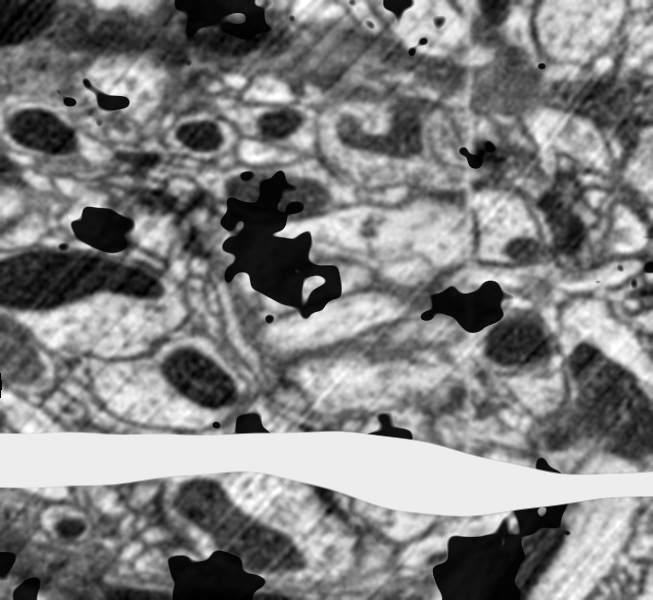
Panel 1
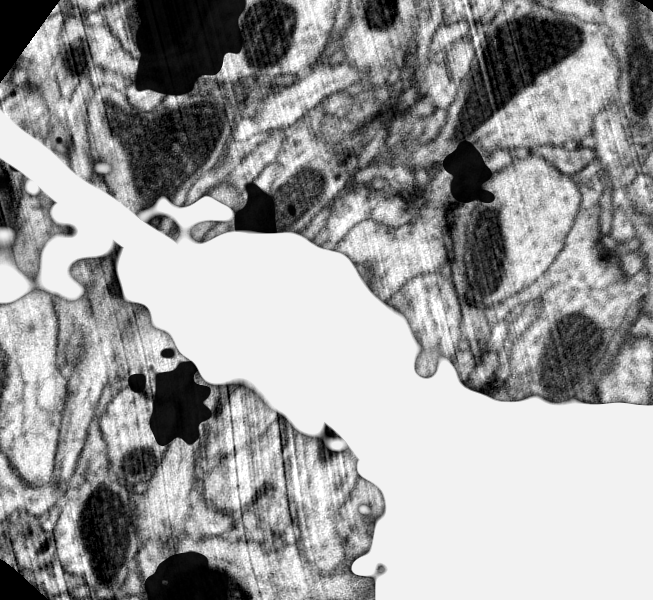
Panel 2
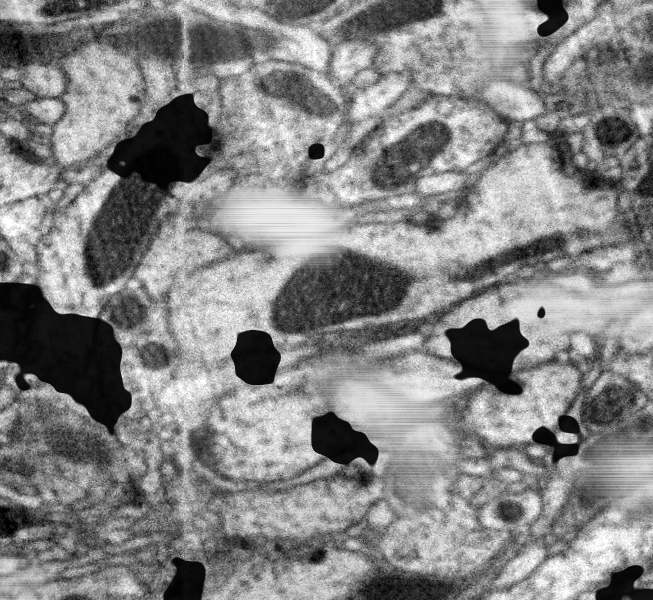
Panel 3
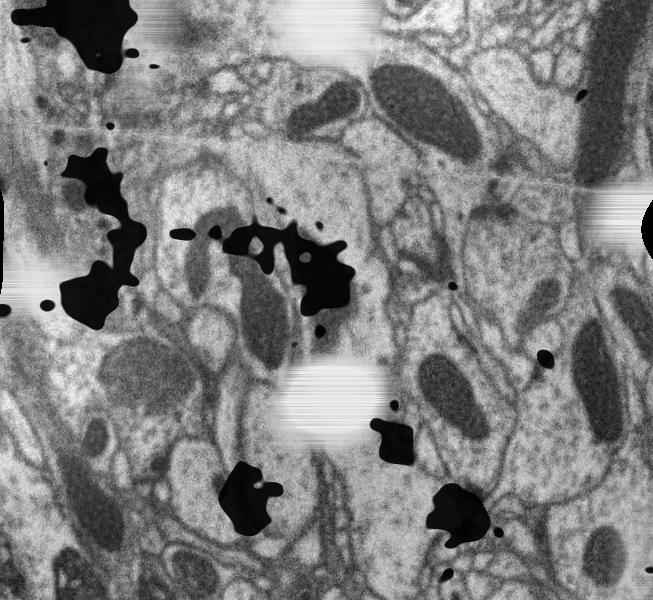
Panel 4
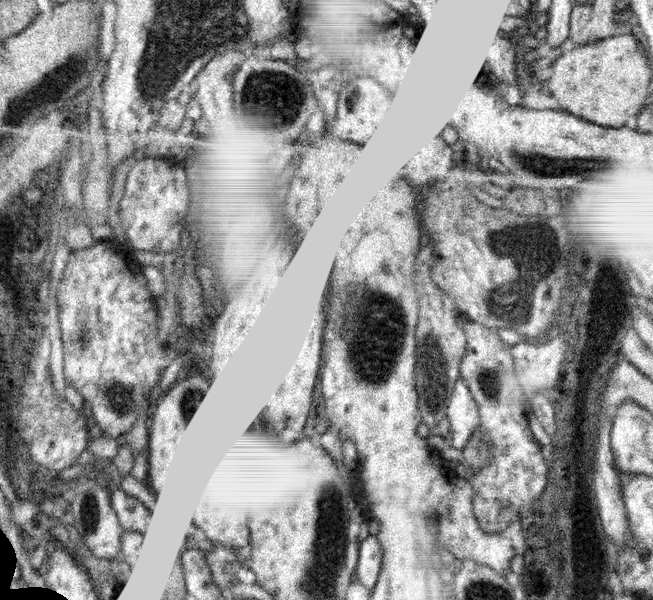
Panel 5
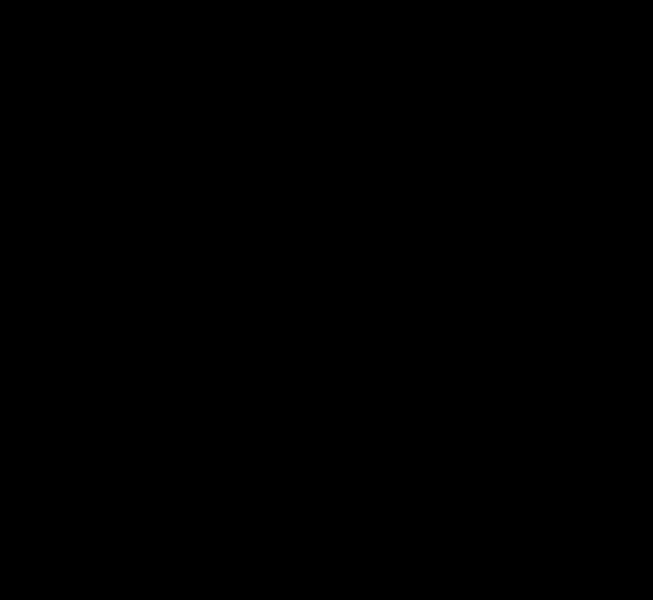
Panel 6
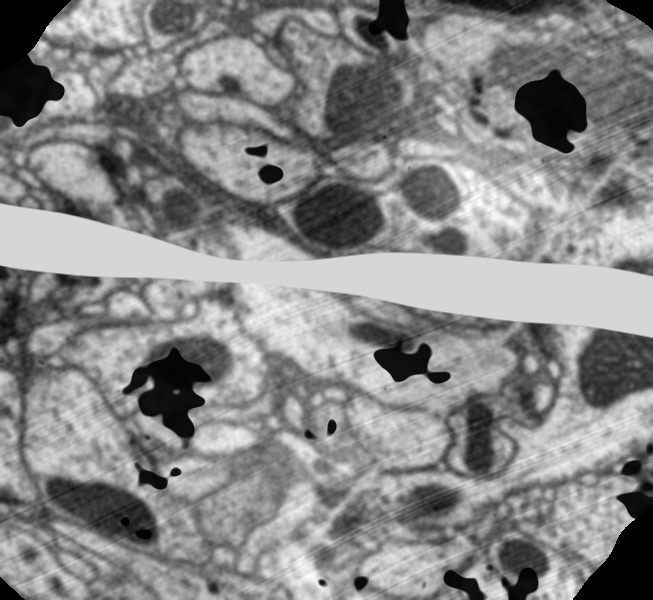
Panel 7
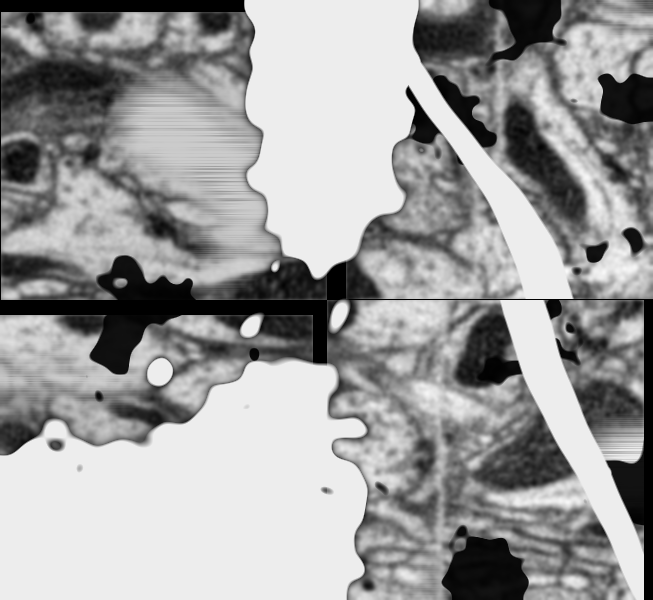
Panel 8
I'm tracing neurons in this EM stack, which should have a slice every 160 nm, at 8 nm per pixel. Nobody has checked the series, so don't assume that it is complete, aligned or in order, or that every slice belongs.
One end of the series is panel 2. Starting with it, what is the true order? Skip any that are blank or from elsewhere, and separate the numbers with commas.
2, 1, 5, 8, 3, 4, 7

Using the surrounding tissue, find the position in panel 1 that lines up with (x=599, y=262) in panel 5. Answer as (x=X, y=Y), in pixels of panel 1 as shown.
(x=392, y=41)

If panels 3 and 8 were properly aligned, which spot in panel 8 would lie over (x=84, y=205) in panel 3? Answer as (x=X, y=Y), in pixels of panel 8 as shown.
(x=609, y=190)

